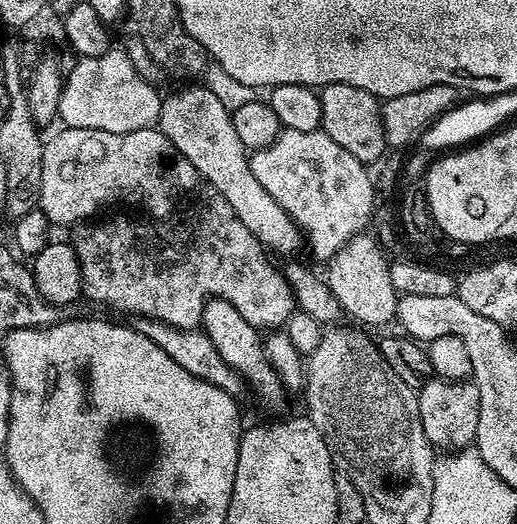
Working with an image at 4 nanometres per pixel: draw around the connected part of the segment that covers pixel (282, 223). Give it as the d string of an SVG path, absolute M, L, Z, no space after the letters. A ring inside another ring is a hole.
M190 85L173 96L167 95L161 100L159 119L157 121L158 131L163 134L169 143L181 154L194 168L197 176L209 185L221 196L223 204L231 207L236 218L255 237L256 241L269 252L280 255L292 254L299 245L302 245L302 234L296 224L282 211L272 197L268 197L265 189L252 175L251 160L247 150L244 150L239 142L238 133L234 129L231 110L222 103L220 99L207 86Z

